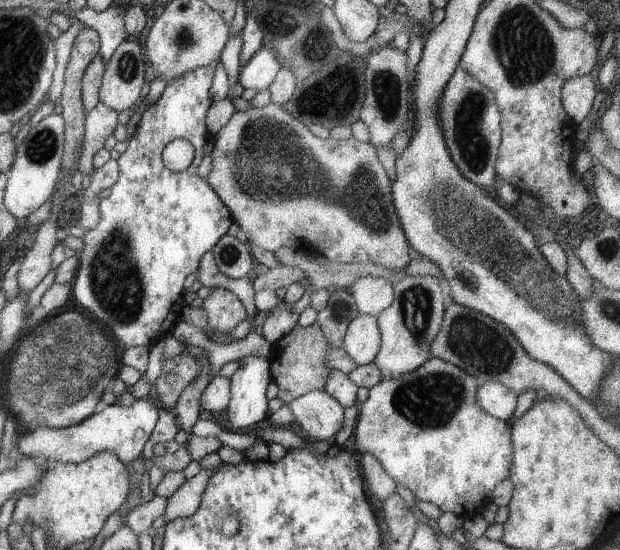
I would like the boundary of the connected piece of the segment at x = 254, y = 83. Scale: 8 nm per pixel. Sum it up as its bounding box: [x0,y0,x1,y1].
[238,46,281,92]

